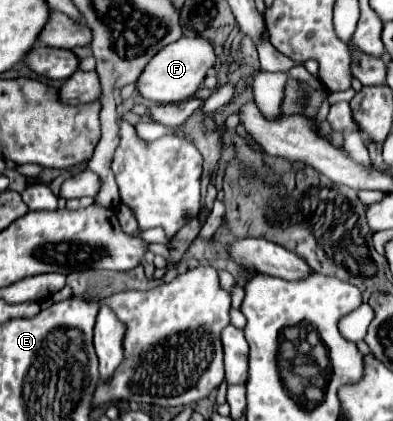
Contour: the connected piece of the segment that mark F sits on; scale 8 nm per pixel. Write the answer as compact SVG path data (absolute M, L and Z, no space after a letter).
M181 37L179 41L163 47L159 55L155 55L147 67L141 71L137 79L137 91L141 97L155 101L155 103L179 103L195 95L201 81L205 79L205 73L209 67L213 67L215 55L211 43L205 39L195 37Z

